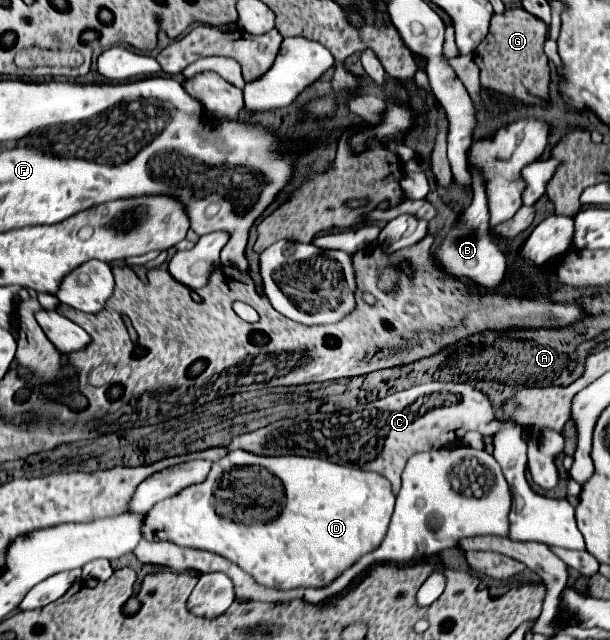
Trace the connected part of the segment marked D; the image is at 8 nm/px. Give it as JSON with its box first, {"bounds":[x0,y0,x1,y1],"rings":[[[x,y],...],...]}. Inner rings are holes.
{"bounds":[141,450,395,590],"rings":[[[233,450],[233,452],[227,452],[221,460],[211,464],[211,470],[203,482],[191,484],[191,486],[183,488],[181,492],[177,492],[175,496],[165,498],[159,504],[155,504],[143,518],[141,536],[145,540],[153,538],[153,540],[163,540],[163,542],[173,542],[177,546],[215,552],[215,554],[231,560],[233,564],[237,564],[247,574],[251,574],[253,580],[265,588],[277,588],[277,590],[323,588],[323,586],[329,586],[333,580],[337,580],[347,568],[351,568],[359,560],[359,556],[373,552],[381,544],[383,534],[387,532],[387,524],[391,520],[393,506],[395,506],[395,496],[391,492],[391,484],[387,478],[379,476],[377,472],[339,466],[339,464],[333,464],[333,462],[327,462],[321,458],[309,458],[309,456],[261,456],[261,454],[253,454],[247,450]]]}

